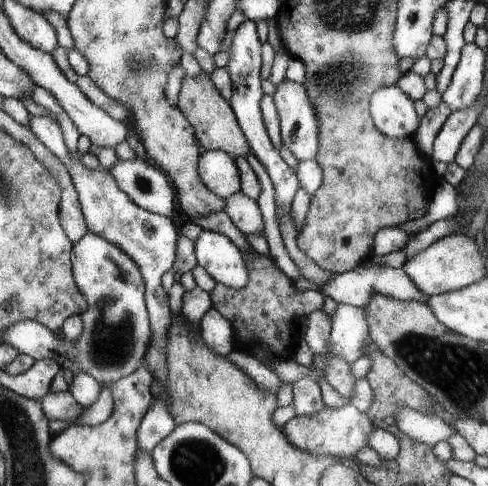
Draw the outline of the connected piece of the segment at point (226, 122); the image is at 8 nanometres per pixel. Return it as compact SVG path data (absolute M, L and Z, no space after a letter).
M203 71L196 78L184 78L182 91L179 93L176 107L193 127L195 138L200 148L205 151L220 150L232 156L240 158L250 156L252 148L244 136L244 132L236 119L235 110L230 102L218 93L211 76Z

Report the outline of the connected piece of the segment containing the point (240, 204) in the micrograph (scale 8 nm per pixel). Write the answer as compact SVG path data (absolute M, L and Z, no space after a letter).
M242 190L225 199L225 209L232 223L243 234L257 234L266 238L266 224L260 206Z

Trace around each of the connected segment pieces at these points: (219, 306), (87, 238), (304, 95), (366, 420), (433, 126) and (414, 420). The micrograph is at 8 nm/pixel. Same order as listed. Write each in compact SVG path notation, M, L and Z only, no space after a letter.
M254 250L250 254L243 252L242 258L248 270L248 286L238 290L218 283L209 292L213 308L232 322L236 346L245 346L259 362L268 365L267 355L288 359L302 338L304 323L300 319L321 310L325 297L320 290L297 291L268 256Z
M88 232L78 243L74 244L72 253L74 260L75 284L86 297L88 309L81 314L83 323L83 333L79 339L69 341L64 336L56 336L46 326L35 321L21 321L12 327L1 332L1 342L13 345L21 354L30 356L34 361L41 359L51 359L55 361L59 368L68 370L74 375L87 373L91 375L103 387L99 399L84 410L75 424L98 425L105 422L113 414L113 395L107 383L112 383L131 375L142 365L142 358L148 348L150 341L150 314L146 310L145 300L146 280L139 266L135 264L131 257L128 257L118 245L111 244L104 237Z
M282 80L277 85L273 95L274 103L278 112L281 127L281 140L284 140L286 148L300 160L315 160L318 154L318 116L316 108L312 106L308 98L308 90L304 88L304 83L299 84L290 80Z
M348 404L340 409L325 406L318 413L308 417L293 417L283 427L286 438L299 450L312 455L340 457L343 460L355 458L365 447L367 437L376 428L376 424L362 410Z
M442 102L438 106L430 108L426 115L421 118L419 131L412 138L424 156L431 157L434 140L450 114L452 114L452 110Z
M401 407L395 415L398 429L406 436L410 436L414 441L425 443L429 446L435 446L439 441L444 441L457 434L456 428L438 415L425 416L420 412L411 410L407 407Z

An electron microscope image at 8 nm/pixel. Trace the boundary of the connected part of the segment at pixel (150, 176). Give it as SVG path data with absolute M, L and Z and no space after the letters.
M118 160L108 172L118 187L143 210L170 218L179 210L173 183L151 162Z

